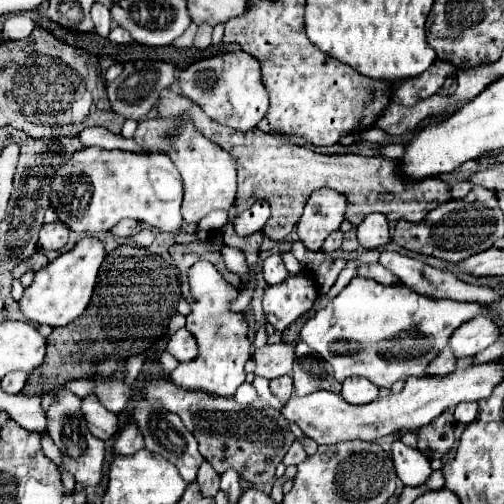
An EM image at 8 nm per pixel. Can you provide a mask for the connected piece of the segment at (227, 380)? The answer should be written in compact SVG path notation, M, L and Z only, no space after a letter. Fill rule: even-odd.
M197 262L189 270L189 286L195 298L193 312L187 316L187 330L197 338L199 358L179 364L171 372L171 380L179 388L203 390L215 396L233 396L237 386L245 382L245 362L249 360L251 342L247 338L247 322L243 314L229 310L229 304L239 296L239 290L223 280L217 268L209 262Z

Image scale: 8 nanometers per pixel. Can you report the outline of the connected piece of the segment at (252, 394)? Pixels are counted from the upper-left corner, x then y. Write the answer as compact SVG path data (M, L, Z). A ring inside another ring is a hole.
M243 384L233 398L235 398L239 404L251 404L251 402L257 398L257 392L255 392L255 388L253 388L251 384Z

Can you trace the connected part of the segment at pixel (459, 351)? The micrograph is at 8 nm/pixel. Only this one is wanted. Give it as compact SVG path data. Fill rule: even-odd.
M477 316L471 322L465 322L463 326L459 326L455 334L451 334L449 348L455 354L455 358L459 360L459 358L475 356L477 352L491 346L495 340L497 340L495 324L491 324L489 318Z

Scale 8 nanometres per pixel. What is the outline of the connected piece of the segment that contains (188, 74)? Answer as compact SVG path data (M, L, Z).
M243 50L199 60L181 72L177 82L181 92L199 104L209 118L235 130L253 130L265 118L269 108L269 96L261 82L259 62Z

